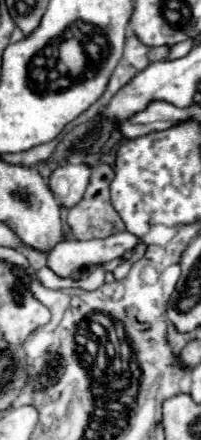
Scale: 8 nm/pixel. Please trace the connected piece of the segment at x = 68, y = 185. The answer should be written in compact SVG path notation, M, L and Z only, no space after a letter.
M63 163L49 177L49 189L57 197L63 207L73 207L81 201L87 183L89 183L89 167L85 163Z

